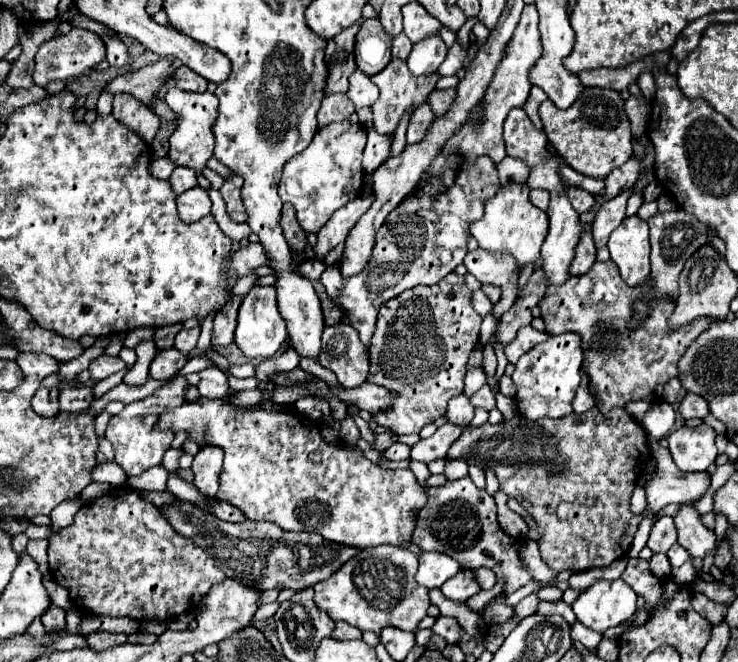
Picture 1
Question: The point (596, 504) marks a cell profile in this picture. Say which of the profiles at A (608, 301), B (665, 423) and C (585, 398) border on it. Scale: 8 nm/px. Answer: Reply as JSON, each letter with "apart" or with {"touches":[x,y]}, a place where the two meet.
{"A":{"touches":[609,412]},"B":{"touches":[644,429]},"C":{"touches":[583,412]}}

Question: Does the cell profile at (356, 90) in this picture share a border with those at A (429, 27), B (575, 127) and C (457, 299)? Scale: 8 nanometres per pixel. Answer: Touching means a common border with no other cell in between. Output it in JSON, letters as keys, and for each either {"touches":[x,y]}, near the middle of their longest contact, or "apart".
{"A":"apart","B":"apart","C":"apart"}

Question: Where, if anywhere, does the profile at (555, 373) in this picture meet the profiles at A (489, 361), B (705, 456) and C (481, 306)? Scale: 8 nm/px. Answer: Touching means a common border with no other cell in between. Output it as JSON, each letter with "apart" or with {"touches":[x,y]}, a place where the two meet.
{"A":"apart","B":"apart","C":"apart"}

